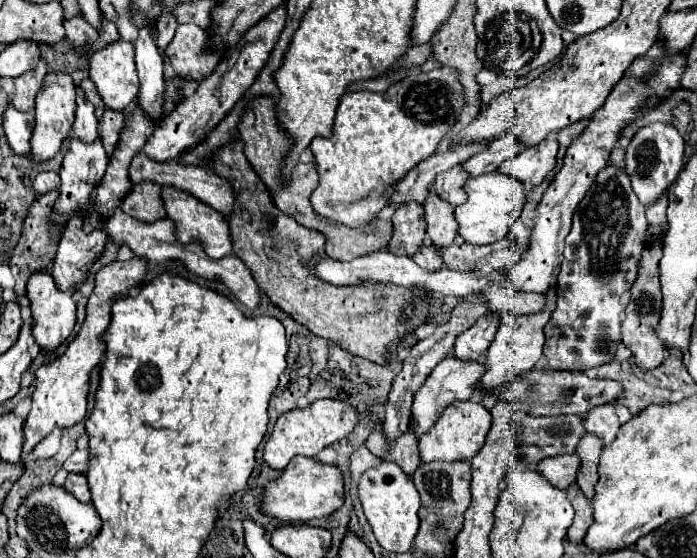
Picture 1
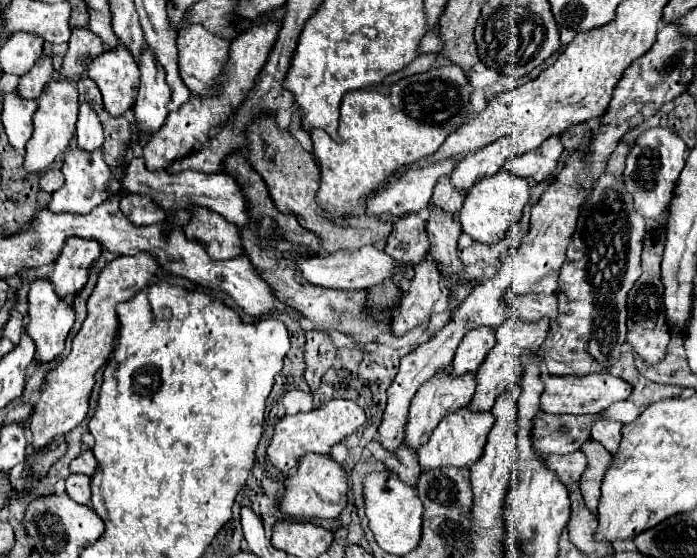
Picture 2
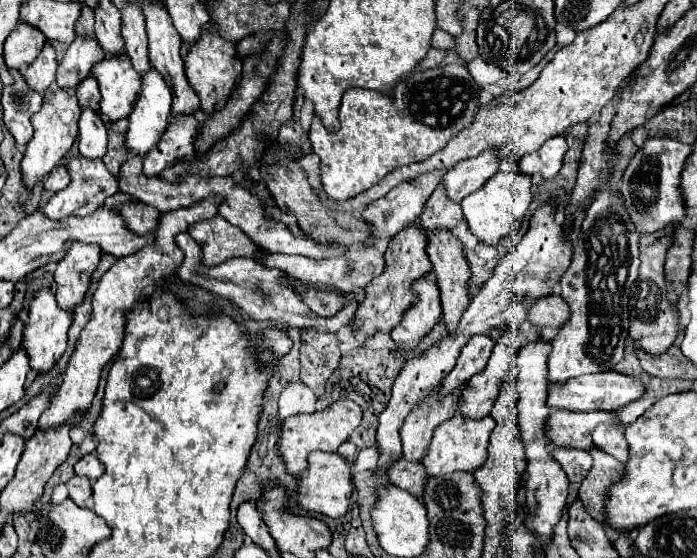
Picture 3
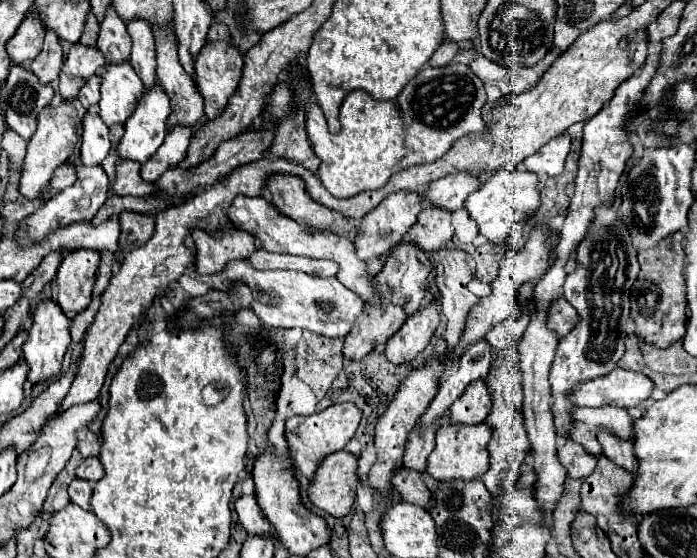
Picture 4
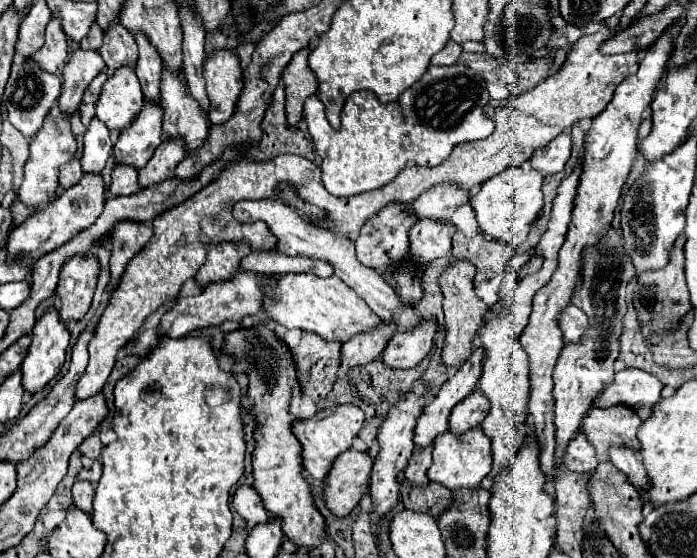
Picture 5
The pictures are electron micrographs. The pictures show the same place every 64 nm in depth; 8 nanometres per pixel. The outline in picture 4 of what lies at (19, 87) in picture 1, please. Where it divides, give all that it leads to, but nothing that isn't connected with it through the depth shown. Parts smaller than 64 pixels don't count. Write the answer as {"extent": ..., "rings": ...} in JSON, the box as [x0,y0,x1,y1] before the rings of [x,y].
{"extent":[28,30,64,82],"rings":[[[46,30],[46,40],[44,40],[44,48],[40,50],[40,54],[28,64],[32,72],[36,72],[36,76],[40,76],[40,80],[52,82],[58,78],[60,74],[60,66],[64,62],[64,50],[62,50],[62,40],[52,32]]]}

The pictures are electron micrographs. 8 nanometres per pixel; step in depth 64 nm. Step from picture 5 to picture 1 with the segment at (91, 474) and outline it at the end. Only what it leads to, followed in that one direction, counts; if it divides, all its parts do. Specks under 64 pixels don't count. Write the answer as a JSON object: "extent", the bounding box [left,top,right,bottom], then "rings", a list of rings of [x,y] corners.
{"extent":[64,448,88,474],"rings":[[[80,448],[76,450],[66,462],[64,468],[68,472],[76,472],[76,474],[84,474],[88,470],[88,448]]]}

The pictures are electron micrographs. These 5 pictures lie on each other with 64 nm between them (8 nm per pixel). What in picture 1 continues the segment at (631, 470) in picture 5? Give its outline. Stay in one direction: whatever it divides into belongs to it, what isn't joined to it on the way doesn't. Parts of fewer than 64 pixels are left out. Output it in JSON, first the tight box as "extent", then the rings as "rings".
{"extent":[584,404,620,446],"rings":[[[606,404],[606,406],[594,408],[592,412],[588,412],[584,428],[590,434],[596,434],[604,446],[610,446],[616,440],[616,434],[620,430],[620,422],[618,422],[618,416],[614,412],[614,406]]]}

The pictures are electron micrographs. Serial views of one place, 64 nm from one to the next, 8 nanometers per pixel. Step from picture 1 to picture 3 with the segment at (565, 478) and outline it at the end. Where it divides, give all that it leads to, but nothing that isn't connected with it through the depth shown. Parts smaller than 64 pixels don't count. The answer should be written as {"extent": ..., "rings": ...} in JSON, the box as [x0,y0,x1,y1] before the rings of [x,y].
{"extent":[552,448,592,484],"rings":[[[554,448],[552,458],[564,468],[570,484],[580,484],[592,468],[592,456],[580,448]]]}

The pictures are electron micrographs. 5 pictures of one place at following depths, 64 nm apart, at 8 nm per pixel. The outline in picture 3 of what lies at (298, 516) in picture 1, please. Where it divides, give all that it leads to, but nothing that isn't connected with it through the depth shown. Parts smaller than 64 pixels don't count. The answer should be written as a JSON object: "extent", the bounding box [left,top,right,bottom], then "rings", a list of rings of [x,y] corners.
{"extent":[298,452,354,518],"rings":[[[312,452],[308,458],[310,466],[308,472],[300,478],[300,488],[298,488],[298,502],[304,510],[308,512],[320,512],[330,518],[342,518],[348,510],[350,496],[354,492],[352,484],[352,464],[340,456],[340,454],[324,454],[324,452]]]}

